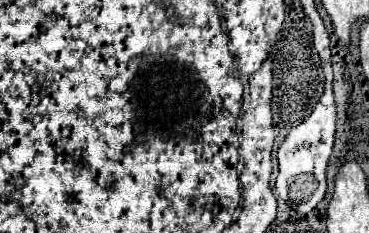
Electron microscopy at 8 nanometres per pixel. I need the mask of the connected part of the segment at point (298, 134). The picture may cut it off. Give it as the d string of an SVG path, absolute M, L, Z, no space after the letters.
M311 20L313 24L313 48L319 54L321 60L321 70L325 76L323 82L323 94L311 114L295 126L285 142L277 150L277 160L279 160L279 174L275 180L275 190L279 198L289 204L295 212L307 214L311 212L325 196L327 190L327 180L325 180L325 170L327 162L333 150L333 140L335 140L335 100L333 100L333 70L331 70L331 50L329 50L329 34L323 26L323 20Z

